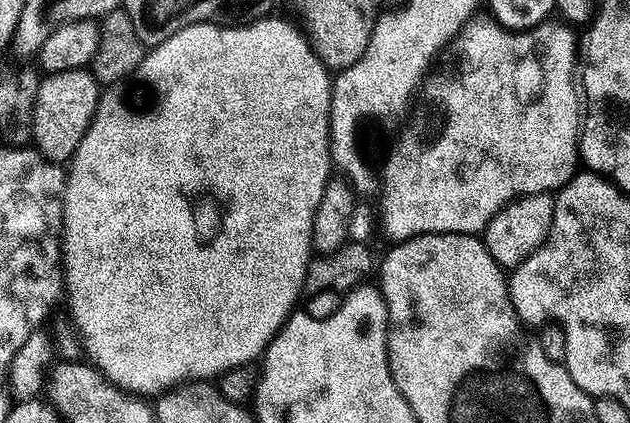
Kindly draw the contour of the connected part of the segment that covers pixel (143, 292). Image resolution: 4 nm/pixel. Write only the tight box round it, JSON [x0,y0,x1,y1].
[62,19,334,398]

